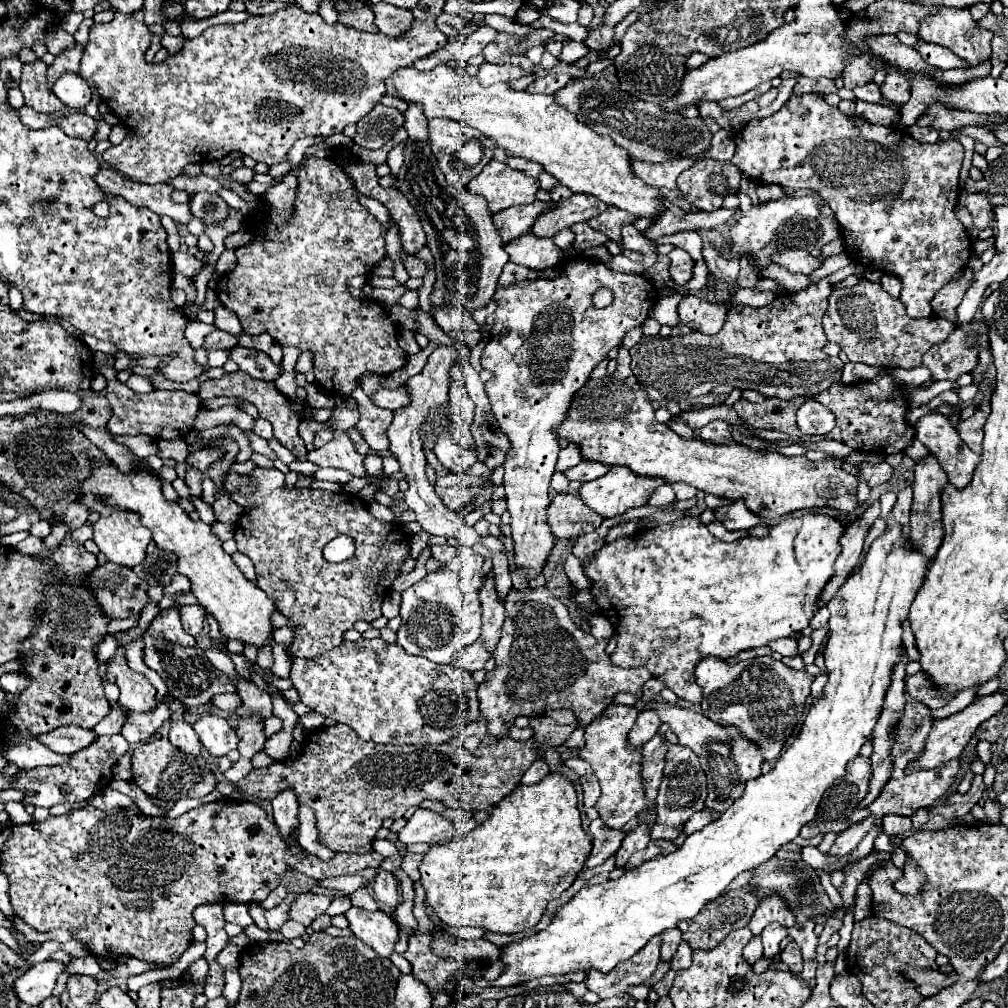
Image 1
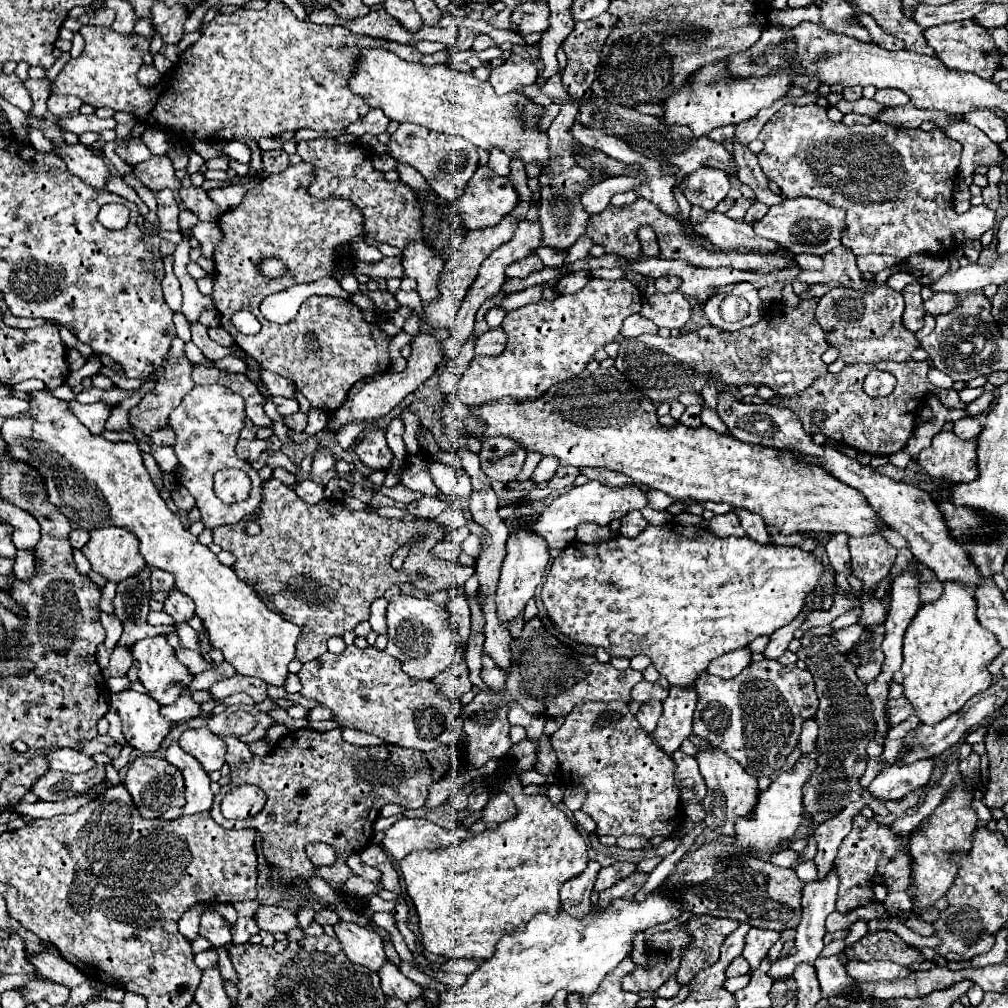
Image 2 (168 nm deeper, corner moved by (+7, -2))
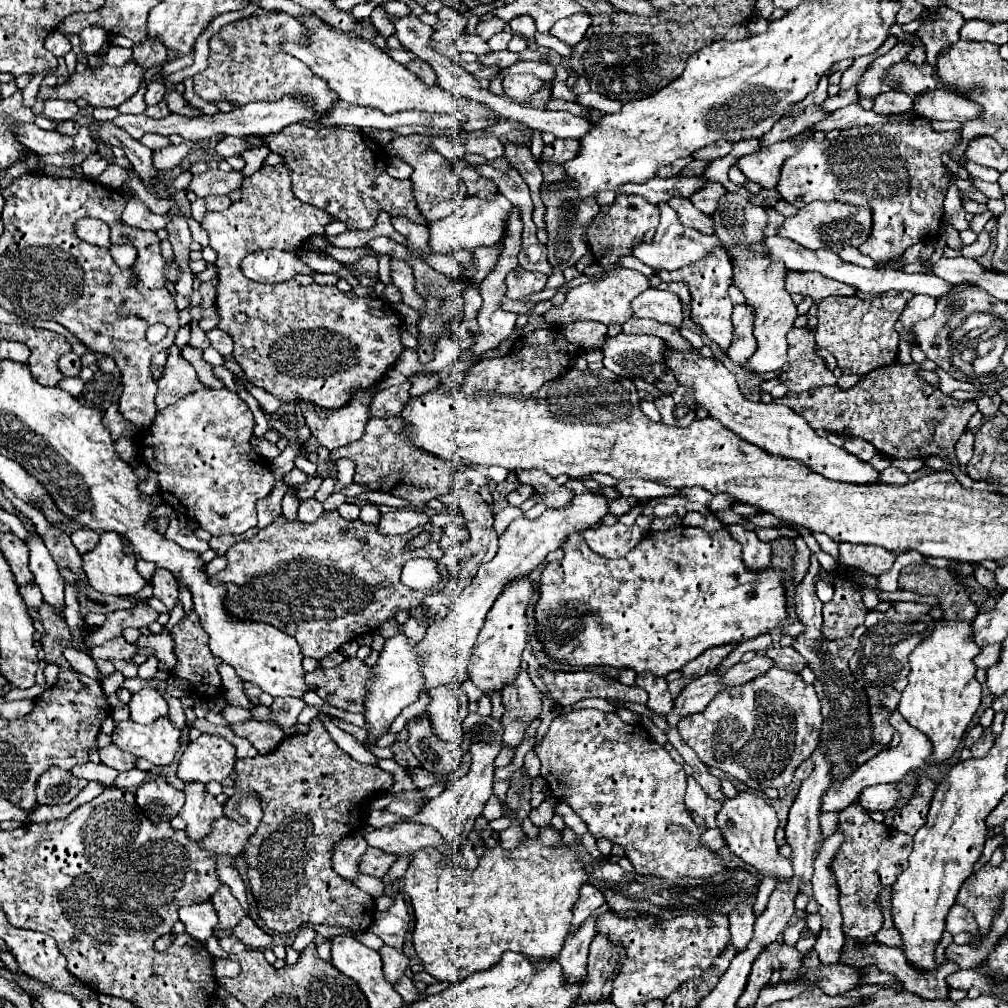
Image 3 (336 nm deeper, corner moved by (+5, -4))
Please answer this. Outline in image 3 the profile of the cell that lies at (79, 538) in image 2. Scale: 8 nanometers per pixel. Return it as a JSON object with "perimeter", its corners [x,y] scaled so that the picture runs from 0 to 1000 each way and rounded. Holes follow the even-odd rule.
{"perimeter":[[[74,526],[74,528],[70,530],[70,536],[72,536],[74,544],[78,546],[78,550],[84,550],[84,548],[88,548],[90,544],[96,542],[98,530],[96,530],[94,526]]]}

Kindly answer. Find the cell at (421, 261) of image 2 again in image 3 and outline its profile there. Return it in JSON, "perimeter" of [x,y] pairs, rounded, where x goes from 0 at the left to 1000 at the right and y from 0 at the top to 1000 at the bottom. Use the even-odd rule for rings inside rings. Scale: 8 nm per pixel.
{"perimeter":[[[388,214],[388,222],[396,232],[404,236],[404,248],[408,248],[410,254],[416,254],[416,250],[428,250],[428,246],[424,244],[426,238],[424,224],[408,220],[402,214]]]}

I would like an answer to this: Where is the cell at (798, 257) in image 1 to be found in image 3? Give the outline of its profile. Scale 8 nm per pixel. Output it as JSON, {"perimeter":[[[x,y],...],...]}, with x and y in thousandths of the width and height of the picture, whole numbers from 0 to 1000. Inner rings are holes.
{"perimeter":[[[670,194],[670,196],[662,198],[662,202],[666,206],[670,206],[670,210],[674,210],[674,220],[678,224],[686,224],[686,226],[689,226],[689,228],[693,228],[693,230],[697,230],[701,234],[705,234],[709,230],[707,228],[707,216],[699,214],[697,210],[693,210],[682,196]]]}

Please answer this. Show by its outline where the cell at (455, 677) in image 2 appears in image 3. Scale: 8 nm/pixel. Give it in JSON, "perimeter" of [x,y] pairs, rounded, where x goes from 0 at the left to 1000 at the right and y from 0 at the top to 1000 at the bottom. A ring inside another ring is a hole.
{"perimeter":[[[436,681],[428,685],[428,720],[434,732],[451,738],[459,736],[459,714],[463,710],[463,690],[457,681]]]}

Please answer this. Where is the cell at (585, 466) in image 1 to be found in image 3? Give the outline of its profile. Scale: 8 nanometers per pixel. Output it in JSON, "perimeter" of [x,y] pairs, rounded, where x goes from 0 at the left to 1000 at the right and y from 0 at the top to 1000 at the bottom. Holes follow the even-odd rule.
{"perimeter":[[[620,476],[620,478],[612,478],[610,486],[616,488],[616,492],[626,492],[632,496],[648,496],[648,494],[658,494],[658,492],[672,492],[676,488],[676,484],[664,484],[664,482],[656,482],[644,476]]]}

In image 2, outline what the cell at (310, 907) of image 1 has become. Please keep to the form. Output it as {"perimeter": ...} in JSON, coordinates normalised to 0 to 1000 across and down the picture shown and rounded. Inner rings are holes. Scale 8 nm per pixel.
{"perimeter":[[[257,899],[253,907],[257,921],[265,925],[287,925],[297,919],[295,907],[281,899]]]}

